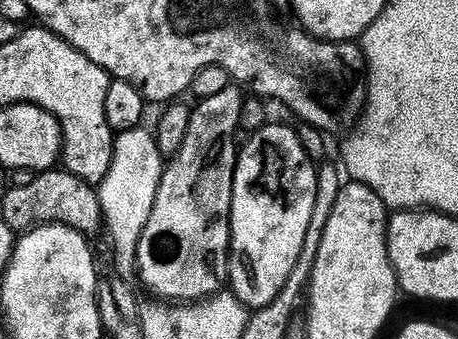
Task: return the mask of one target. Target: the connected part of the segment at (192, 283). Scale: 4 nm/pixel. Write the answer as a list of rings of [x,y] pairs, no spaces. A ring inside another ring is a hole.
[[[231,85],[218,96],[202,99],[192,108],[186,139],[161,174],[159,193],[151,209],[151,217],[137,246],[135,267],[141,270],[142,281],[159,298],[170,299],[169,303],[173,305],[197,305],[212,300],[218,293],[224,292],[229,283],[229,219],[233,204],[233,174],[239,154],[239,143],[233,140],[233,134],[241,123],[241,95],[236,89],[236,86]]]

